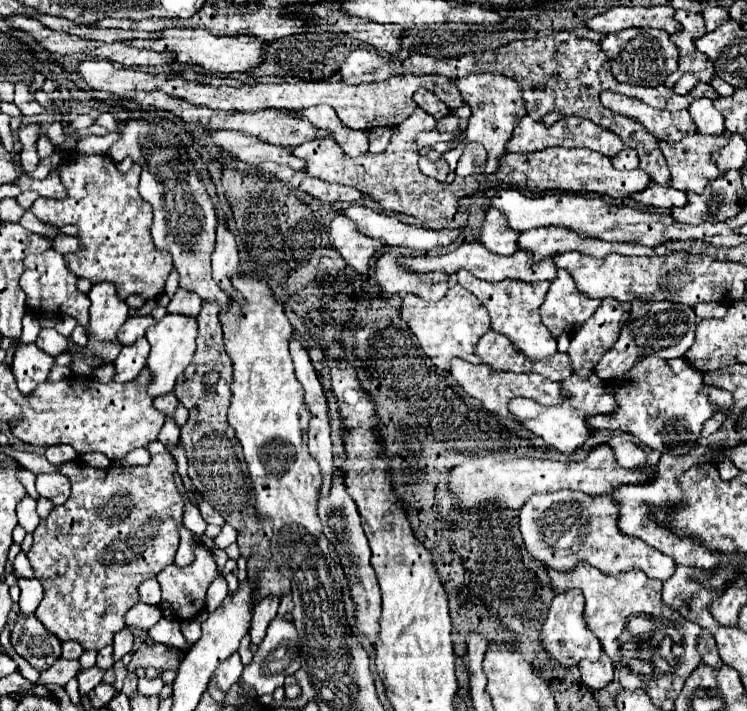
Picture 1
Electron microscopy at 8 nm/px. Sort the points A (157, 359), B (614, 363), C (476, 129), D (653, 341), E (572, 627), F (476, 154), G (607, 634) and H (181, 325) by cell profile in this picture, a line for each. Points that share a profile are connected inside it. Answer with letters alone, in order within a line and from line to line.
A H
B D
C
E
F
G

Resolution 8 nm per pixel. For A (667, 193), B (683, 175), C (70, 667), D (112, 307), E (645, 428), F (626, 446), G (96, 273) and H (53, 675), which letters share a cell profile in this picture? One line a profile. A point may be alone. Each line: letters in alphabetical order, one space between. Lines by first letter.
A
B
C H
D
E
F
G

